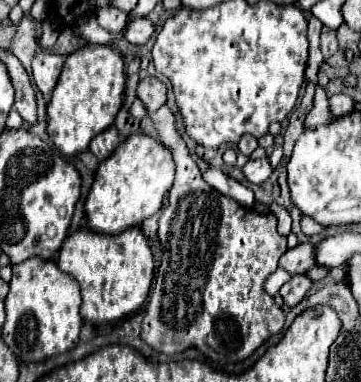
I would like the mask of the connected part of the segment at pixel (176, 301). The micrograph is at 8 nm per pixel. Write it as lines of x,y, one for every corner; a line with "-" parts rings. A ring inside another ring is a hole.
167,106
149,116
155,122
159,140
173,152
177,174
169,192
169,206
159,218
157,238
161,242
163,256
157,268
155,286
149,294
147,314
143,318
145,330
141,326
141,338
157,352
173,354
187,348
197,348
201,354
217,362
245,360
269,336
279,334
285,324
285,312
263,290
263,286
269,274
277,270
279,258
287,252
287,242
277,232
277,220
273,214
257,214
253,208
243,208
203,182
187,144
175,128
175,116

